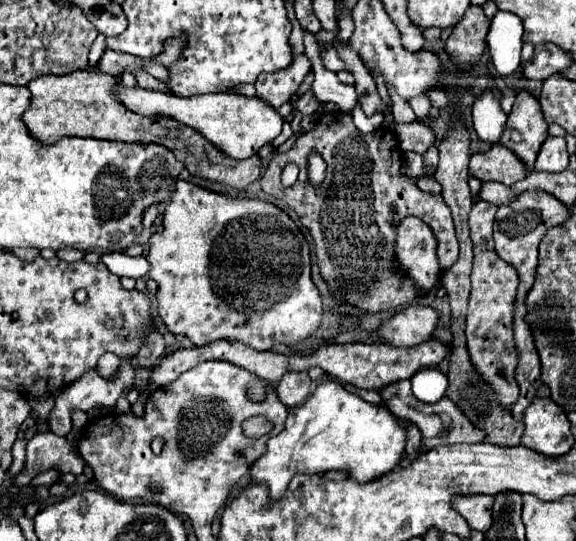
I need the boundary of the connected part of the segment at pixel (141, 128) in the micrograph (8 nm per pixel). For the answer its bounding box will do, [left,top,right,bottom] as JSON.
[23,69,263,189]

